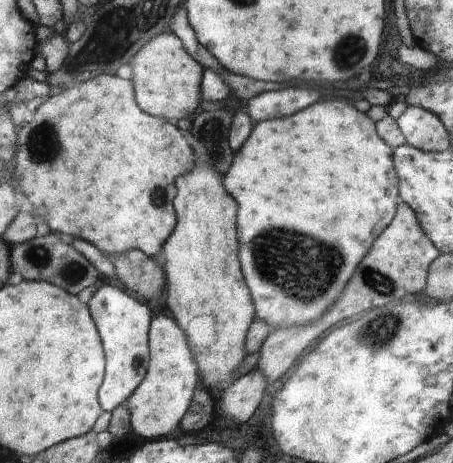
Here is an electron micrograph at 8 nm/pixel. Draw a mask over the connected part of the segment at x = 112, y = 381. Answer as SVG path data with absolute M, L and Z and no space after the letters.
M102 285L86 294L87 306L91 310L93 322L97 326L103 350L105 350L105 378L98 390L99 404L103 411L113 412L115 408L129 400L133 391L146 375L150 363L150 350L147 348L147 332L152 325L151 310L143 302L133 300L125 292Z

